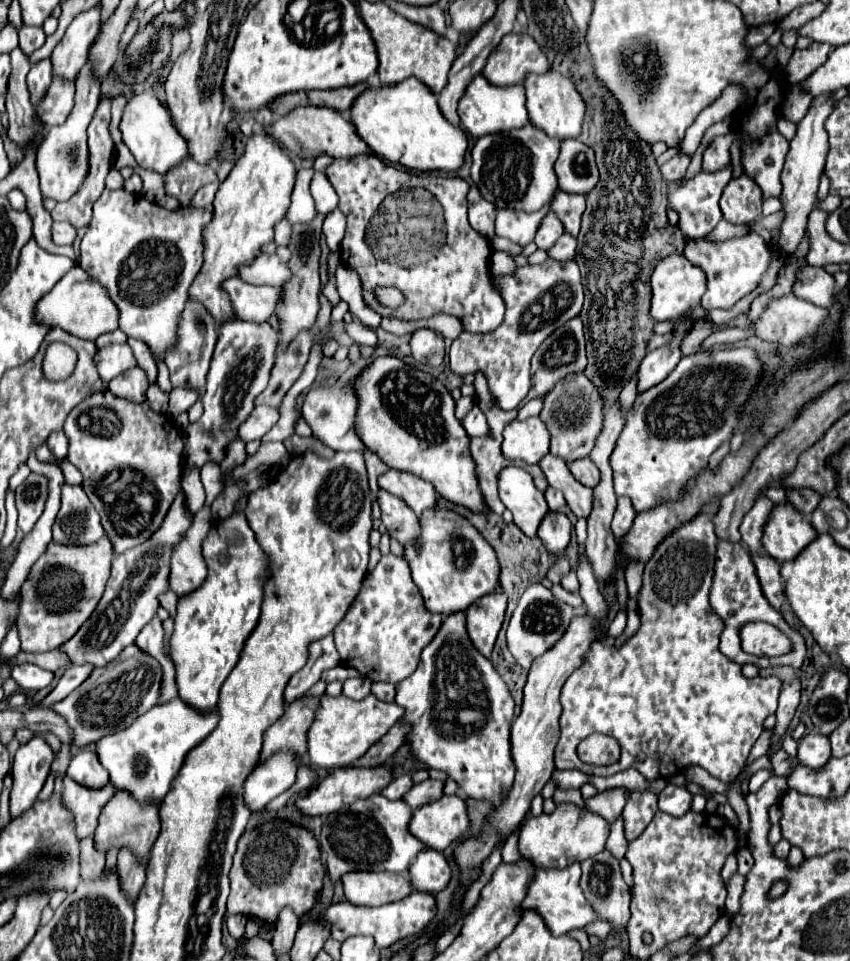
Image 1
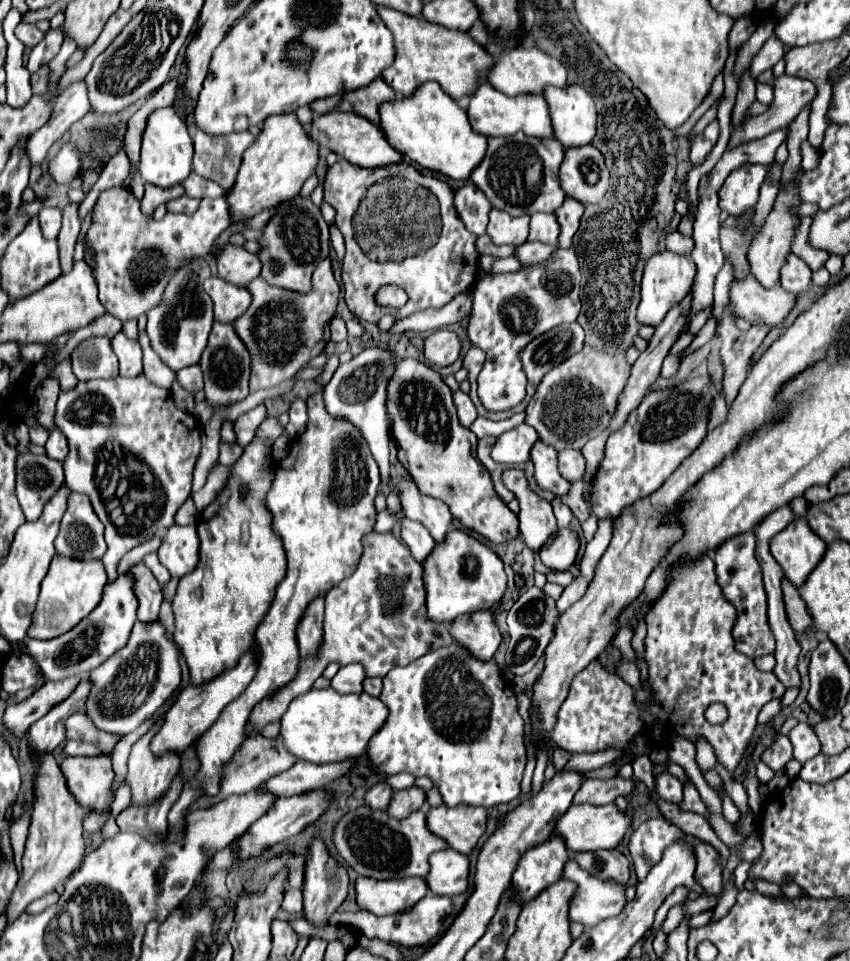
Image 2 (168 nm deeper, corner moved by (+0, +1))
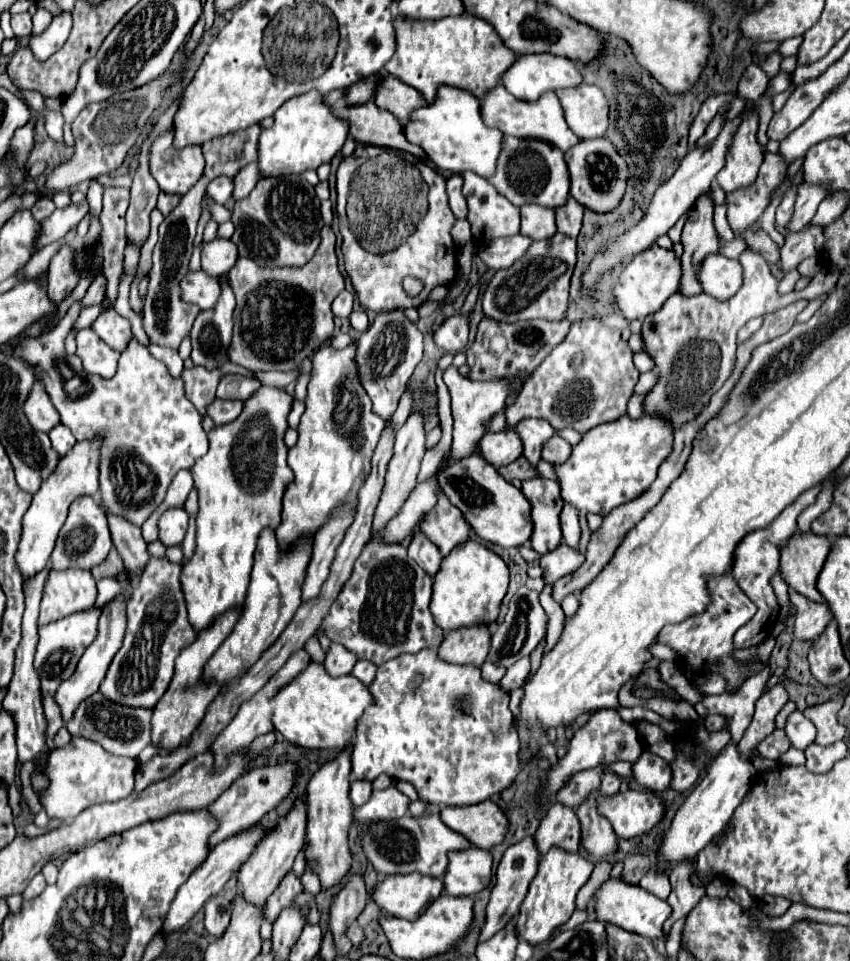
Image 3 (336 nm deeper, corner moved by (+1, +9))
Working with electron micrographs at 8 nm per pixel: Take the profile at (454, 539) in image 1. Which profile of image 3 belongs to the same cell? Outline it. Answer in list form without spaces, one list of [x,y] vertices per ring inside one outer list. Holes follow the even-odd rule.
[[[465,540],[465,544],[459,544],[449,556],[445,556],[441,572],[437,572],[437,576],[433,578],[431,614],[435,618],[435,624],[449,632],[469,624],[495,622],[507,586],[509,568],[503,558],[475,540]]]

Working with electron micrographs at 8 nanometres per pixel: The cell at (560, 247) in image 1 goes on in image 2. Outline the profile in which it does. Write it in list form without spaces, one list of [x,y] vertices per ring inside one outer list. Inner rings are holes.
[[[526,242],[514,248],[514,256],[520,260],[522,266],[538,264],[538,260],[546,260],[550,252],[554,252],[554,246],[546,246],[542,242]]]

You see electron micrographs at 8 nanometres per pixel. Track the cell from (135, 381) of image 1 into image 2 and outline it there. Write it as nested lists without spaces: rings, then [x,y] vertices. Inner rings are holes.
[[[118,332],[110,340],[110,346],[120,360],[122,376],[138,376],[138,372],[142,372],[142,350],[138,340],[130,340],[124,336],[124,332]]]

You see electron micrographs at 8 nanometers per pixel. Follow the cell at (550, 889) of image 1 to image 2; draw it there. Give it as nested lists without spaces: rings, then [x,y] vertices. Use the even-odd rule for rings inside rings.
[[[574,858],[568,860],[564,878],[578,884],[576,896],[570,904],[570,920],[584,926],[594,926],[606,918],[618,916],[626,906],[626,888],[614,880],[600,880],[582,870]]]

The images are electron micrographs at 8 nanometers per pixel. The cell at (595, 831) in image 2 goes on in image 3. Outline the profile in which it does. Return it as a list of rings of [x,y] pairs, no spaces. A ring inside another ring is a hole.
[[[627,790],[615,796],[599,796],[597,812],[609,820],[619,838],[635,838],[661,822],[665,806],[649,790]]]

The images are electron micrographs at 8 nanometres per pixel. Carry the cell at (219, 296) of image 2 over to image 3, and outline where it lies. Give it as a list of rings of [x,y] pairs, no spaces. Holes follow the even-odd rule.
[[[203,270],[199,272],[189,272],[181,280],[181,290],[183,290],[183,300],[197,304],[201,310],[213,308],[221,296],[221,282],[219,278],[213,278],[205,274]]]

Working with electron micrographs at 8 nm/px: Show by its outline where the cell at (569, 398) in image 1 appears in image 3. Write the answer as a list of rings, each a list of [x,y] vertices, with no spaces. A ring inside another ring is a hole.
[[[597,320],[573,322],[567,338],[545,358],[545,362],[525,382],[517,402],[505,410],[507,424],[511,424],[511,428],[515,428],[525,418],[543,418],[555,430],[575,428],[577,432],[585,434],[591,428],[595,428],[603,422],[617,420],[619,416],[623,416],[627,412],[627,402],[633,396],[633,388],[635,388],[637,380],[639,380],[639,370],[633,364],[633,350],[627,346],[627,342],[623,342],[621,330],[603,326]]]

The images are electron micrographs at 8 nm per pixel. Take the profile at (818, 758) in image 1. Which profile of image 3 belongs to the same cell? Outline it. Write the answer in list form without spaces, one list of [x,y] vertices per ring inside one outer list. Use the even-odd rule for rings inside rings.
[[[795,710],[789,718],[787,718],[787,726],[785,726],[787,738],[791,740],[791,746],[797,750],[805,750],[809,744],[813,744],[817,730],[815,726],[803,716],[803,712]]]

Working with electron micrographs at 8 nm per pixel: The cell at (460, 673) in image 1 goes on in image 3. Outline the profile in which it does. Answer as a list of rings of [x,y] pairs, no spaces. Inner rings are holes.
[[[427,648],[417,654],[401,654],[381,664],[373,684],[369,684],[369,692],[375,698],[375,706],[365,710],[357,726],[355,752],[351,754],[353,778],[375,780],[385,772],[395,780],[411,782],[425,802],[469,806],[507,790],[519,776],[523,768],[521,742],[517,728],[513,728],[509,694],[499,684],[483,680],[479,668],[445,662],[437,650]]]

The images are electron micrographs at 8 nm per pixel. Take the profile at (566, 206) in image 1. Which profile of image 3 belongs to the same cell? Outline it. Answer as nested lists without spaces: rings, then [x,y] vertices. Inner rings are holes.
[[[569,198],[561,208],[555,210],[557,214],[557,228],[561,234],[569,236],[569,238],[577,238],[579,230],[581,230],[581,220],[583,220],[583,206]]]

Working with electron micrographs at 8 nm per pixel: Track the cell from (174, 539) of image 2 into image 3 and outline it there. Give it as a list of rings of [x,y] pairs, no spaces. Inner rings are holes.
[[[181,508],[167,510],[159,518],[159,540],[161,540],[161,544],[165,548],[181,546],[185,534],[187,534],[187,522],[189,522],[189,516],[185,510],[181,510]]]

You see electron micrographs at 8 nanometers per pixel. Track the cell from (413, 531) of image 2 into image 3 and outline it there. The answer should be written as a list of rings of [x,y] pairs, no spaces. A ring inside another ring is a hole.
[[[417,532],[417,536],[413,536],[411,544],[409,544],[409,556],[425,570],[429,572],[429,576],[435,576],[435,572],[441,566],[441,550],[433,544],[429,544],[429,538],[421,532]]]

